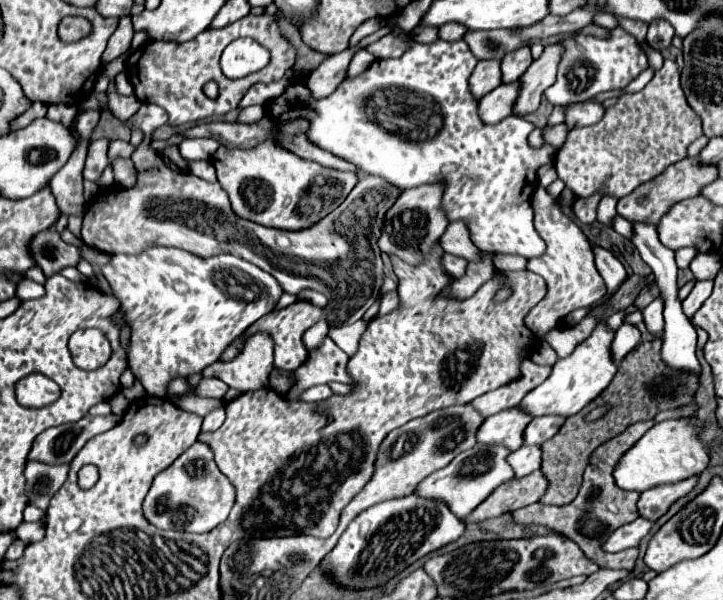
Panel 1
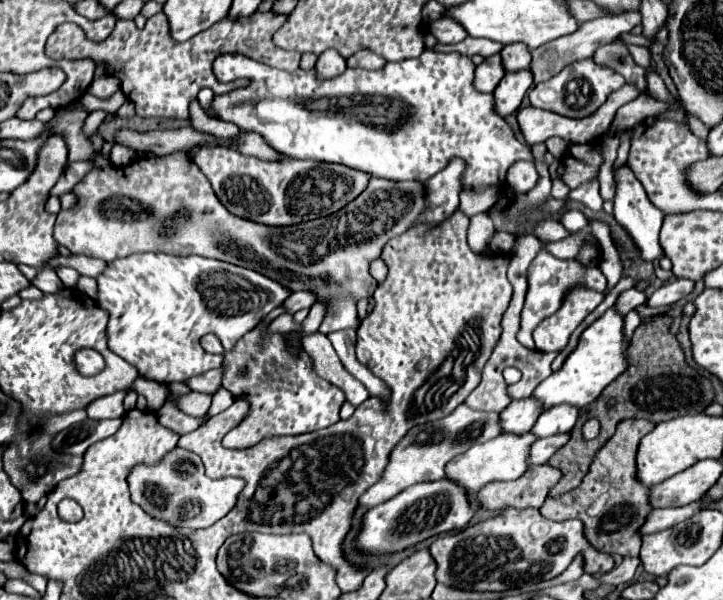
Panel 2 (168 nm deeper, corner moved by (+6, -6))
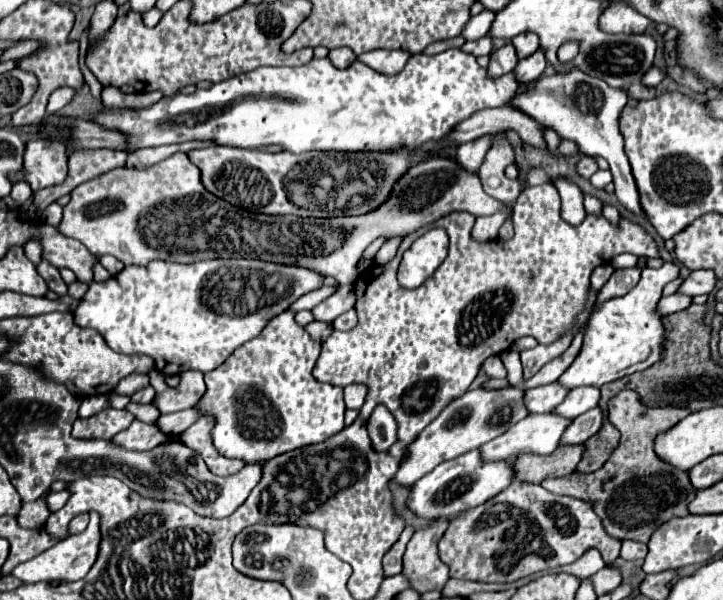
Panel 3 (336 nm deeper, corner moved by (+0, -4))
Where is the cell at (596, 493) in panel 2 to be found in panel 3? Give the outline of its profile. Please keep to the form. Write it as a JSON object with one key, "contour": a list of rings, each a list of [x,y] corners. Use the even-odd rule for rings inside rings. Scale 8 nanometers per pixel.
{"contour":[[[624,390],[620,394],[616,394],[610,402],[608,402],[608,420],[620,430],[620,444],[618,448],[612,452],[612,456],[608,458],[608,462],[592,472],[592,474],[568,474],[562,478],[550,478],[544,480],[542,486],[546,490],[550,490],[552,494],[564,494],[564,496],[572,496],[572,498],[580,498],[584,502],[590,502],[594,512],[600,516],[604,530],[618,540],[636,540],[636,542],[648,542],[650,536],[654,534],[654,530],[668,522],[674,516],[686,516],[686,504],[694,498],[694,488],[688,480],[688,472],[676,470],[664,462],[660,462],[660,458],[654,454],[654,438],[656,434],[672,428],[674,424],[678,424],[684,416],[688,416],[690,410],[688,408],[674,408],[674,406],[666,406],[666,408],[648,408],[644,404],[640,404],[638,394],[632,390]]]}

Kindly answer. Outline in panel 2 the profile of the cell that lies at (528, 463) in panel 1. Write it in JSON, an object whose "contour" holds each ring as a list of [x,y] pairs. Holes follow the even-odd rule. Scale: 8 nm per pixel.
{"contour":[[[570,432],[540,438],[538,442],[534,442],[534,448],[530,450],[530,464],[546,464],[554,456],[554,452],[558,452],[568,440],[570,440]]]}

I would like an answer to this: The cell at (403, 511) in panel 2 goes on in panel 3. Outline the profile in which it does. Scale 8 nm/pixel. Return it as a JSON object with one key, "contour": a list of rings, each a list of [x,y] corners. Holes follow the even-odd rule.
{"contour":[[[478,450],[466,452],[450,462],[442,462],[436,466],[430,474],[414,482],[412,490],[408,492],[408,508],[422,520],[434,522],[440,518],[452,518],[456,514],[462,514],[464,510],[476,508],[488,498],[494,498],[500,494],[510,482],[514,480],[512,476],[512,464],[510,462],[482,462]]]}

